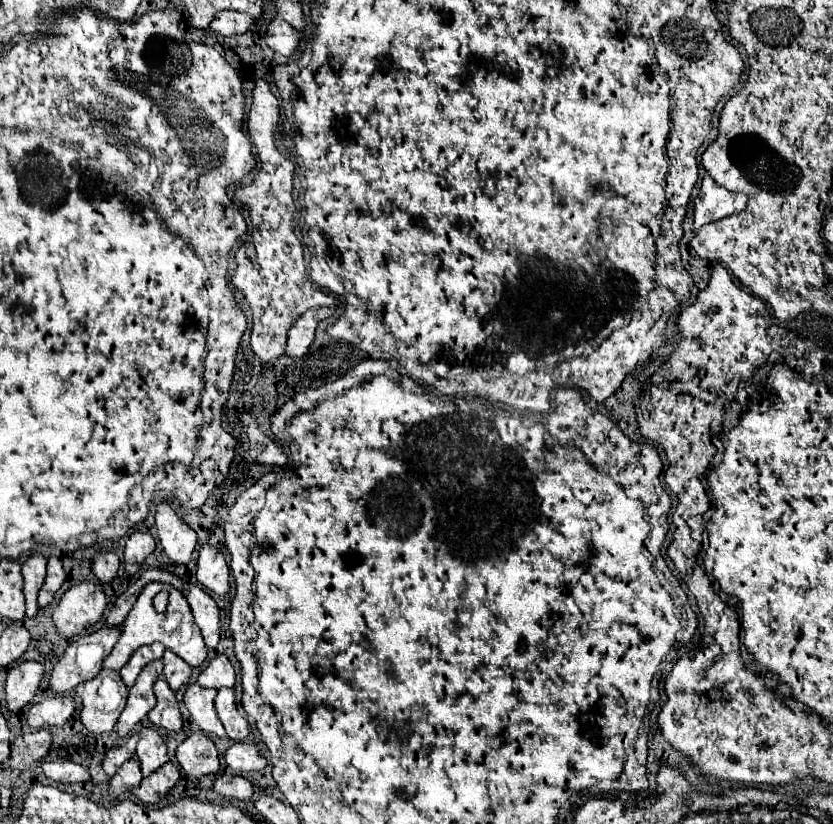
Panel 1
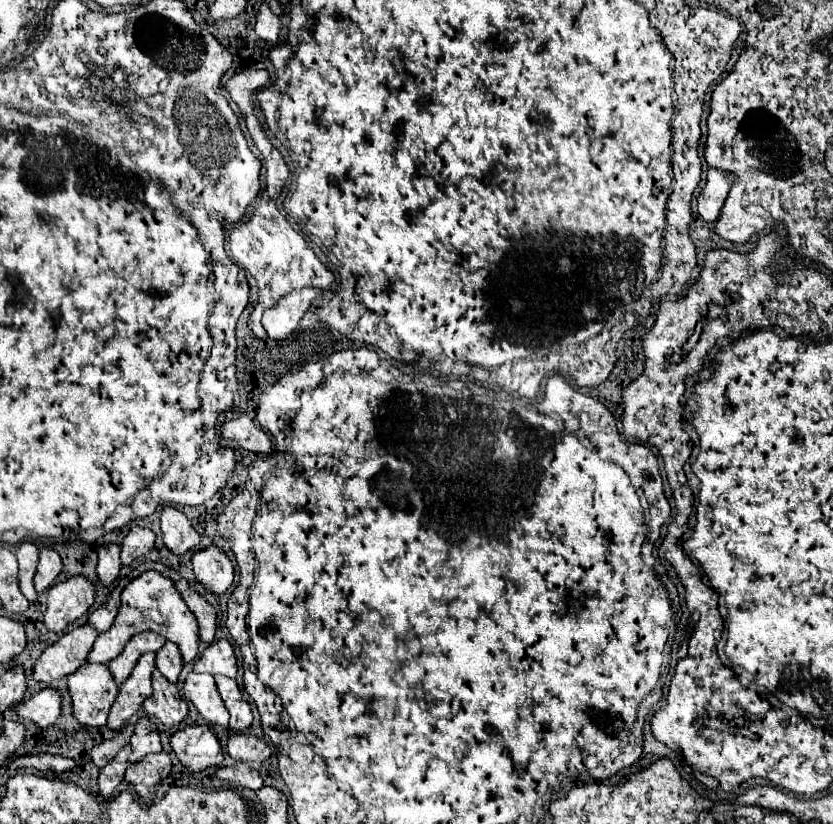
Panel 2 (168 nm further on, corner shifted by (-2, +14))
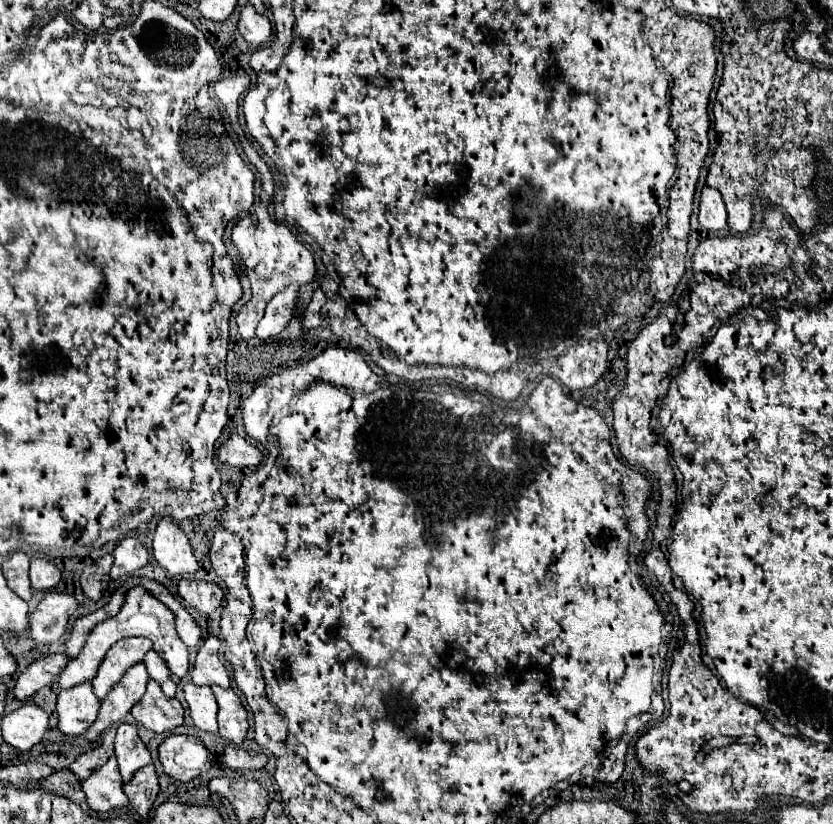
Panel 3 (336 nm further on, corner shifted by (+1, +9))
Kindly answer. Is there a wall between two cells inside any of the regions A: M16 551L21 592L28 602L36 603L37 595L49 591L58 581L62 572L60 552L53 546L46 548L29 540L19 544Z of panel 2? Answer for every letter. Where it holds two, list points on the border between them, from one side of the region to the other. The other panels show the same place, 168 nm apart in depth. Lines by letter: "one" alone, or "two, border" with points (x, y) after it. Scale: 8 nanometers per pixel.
A: two, border (41, 546), (33, 577), (33, 587), (37, 594)

